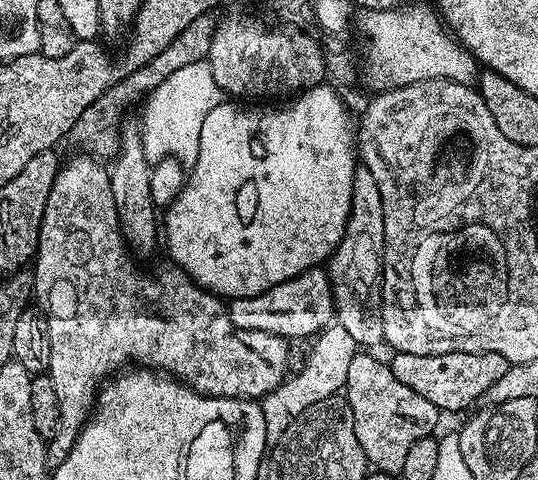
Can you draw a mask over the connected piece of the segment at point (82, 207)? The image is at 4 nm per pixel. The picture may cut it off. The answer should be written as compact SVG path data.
M75 154L68 164L66 161L60 167L45 202L45 214L39 227L39 249L33 261L33 296L46 314L49 326L46 375L53 378L57 402L61 405L59 435L50 441L47 450L51 462L66 458L87 423L97 399L95 380L118 373L126 360L135 360L131 362L178 378L203 396L253 401L284 384L289 376L287 367L291 364L291 348L287 345L290 343L284 337L238 328L228 305L215 293L196 284L185 270L166 266L155 273L139 272L119 228L110 171L99 164L102 163L98 159Z

